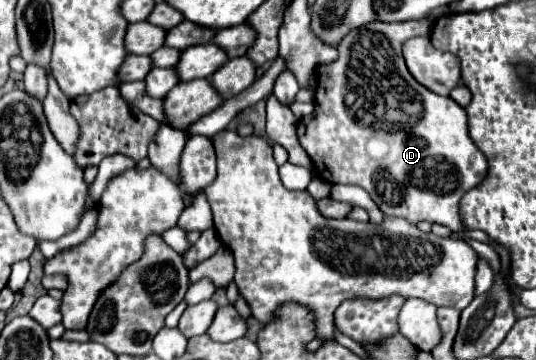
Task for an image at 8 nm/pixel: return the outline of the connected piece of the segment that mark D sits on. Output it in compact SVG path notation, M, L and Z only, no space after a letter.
M421 19L421 21L403 21L403 23L369 23L365 27L359 27L355 31L351 31L341 43L339 43L339 59L335 63L331 63L329 67L319 65L317 67L317 77L319 77L319 85L315 91L315 119L307 123L305 131L301 133L301 123L297 127L297 135L299 135L299 143L301 147L307 151L307 155L311 157L313 165L315 165L315 173L329 181L329 183L347 183L347 185L359 185L363 187L371 199L375 201L375 205L385 213L385 215L393 215L393 217L403 217L409 223L419 223L419 221L429 221L429 223L439 223L449 227L453 233L463 233L467 227L461 219L459 213L459 203L463 199L463 195L473 189L475 185L479 185L485 175L487 175L487 157L477 149L477 145L473 143L473 139L469 137L469 127L467 127L467 113L465 109L461 109L451 97L441 97L435 95L431 91L427 91L423 85L419 85L413 75L407 71L405 63L403 63L403 55L401 55L401 47L407 39L417 37L417 35L431 35L433 29L433 21L429 19Z

